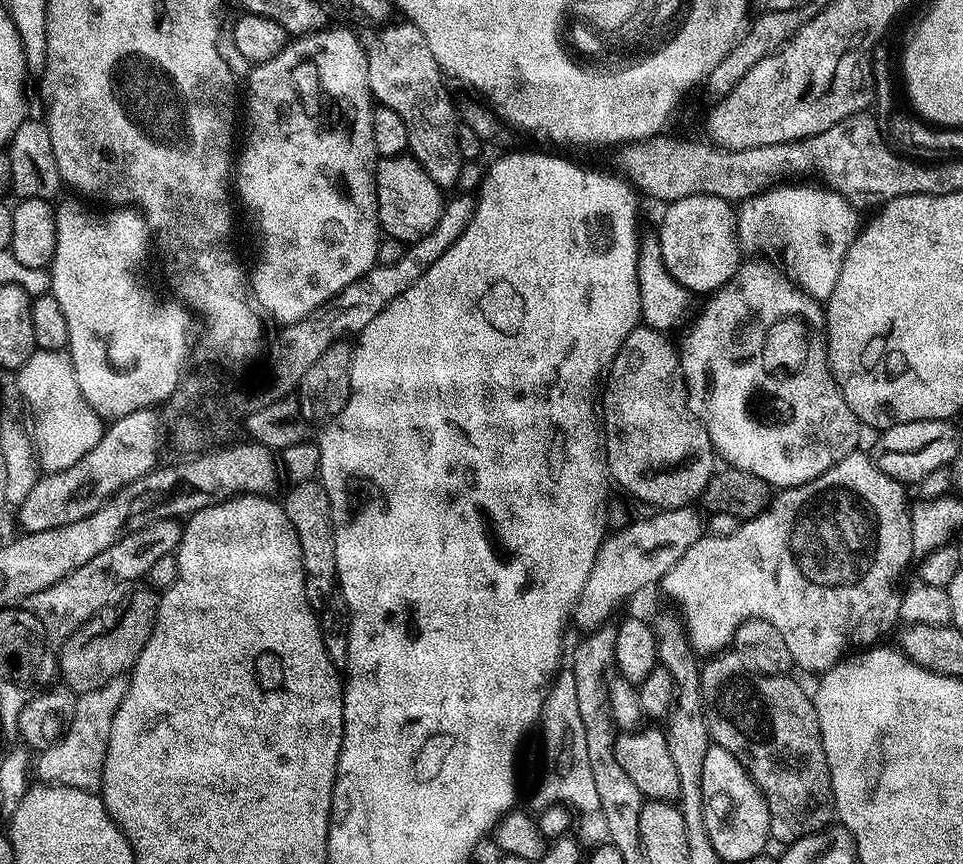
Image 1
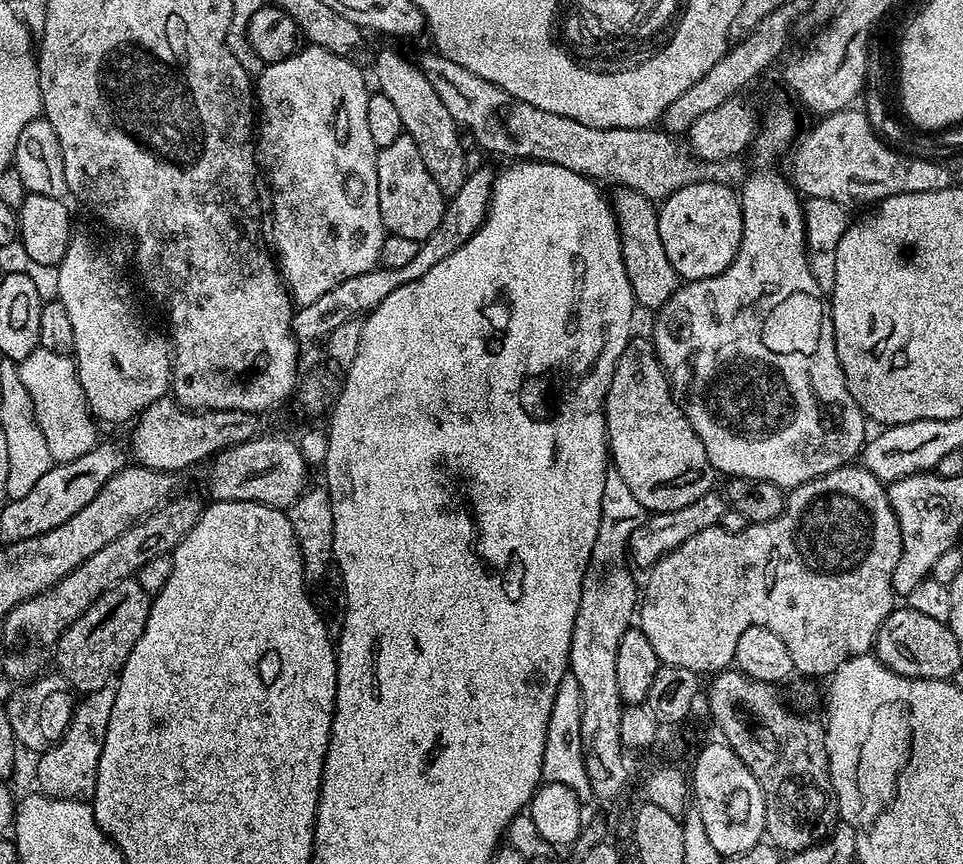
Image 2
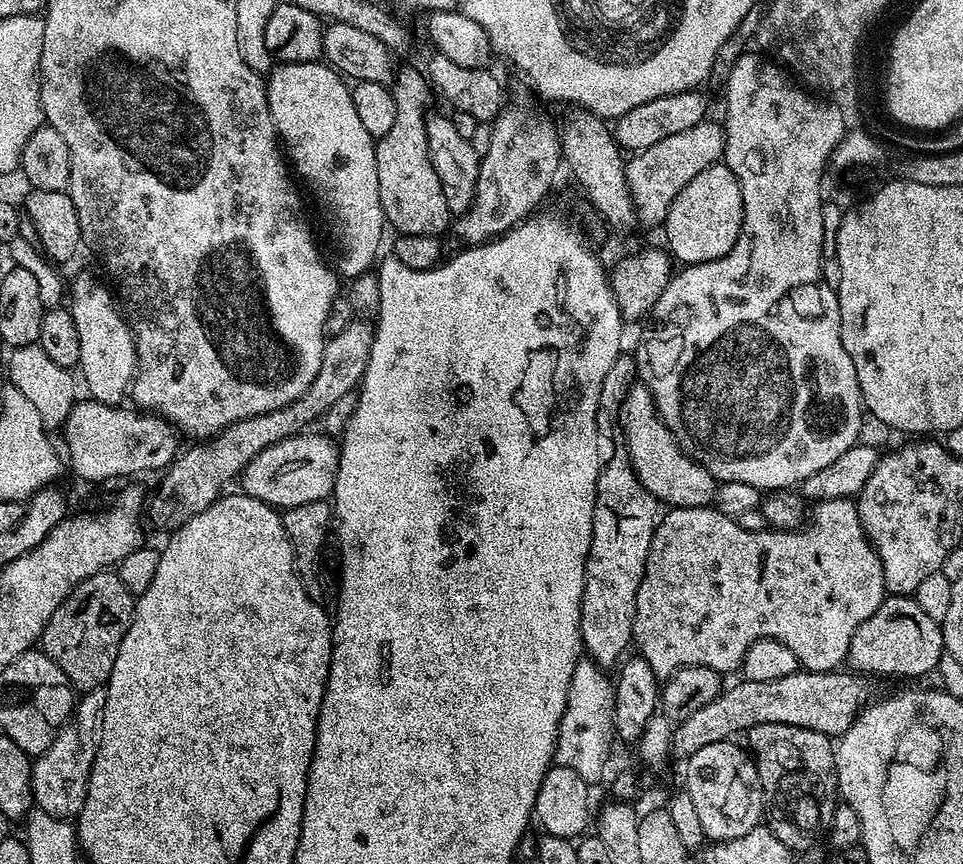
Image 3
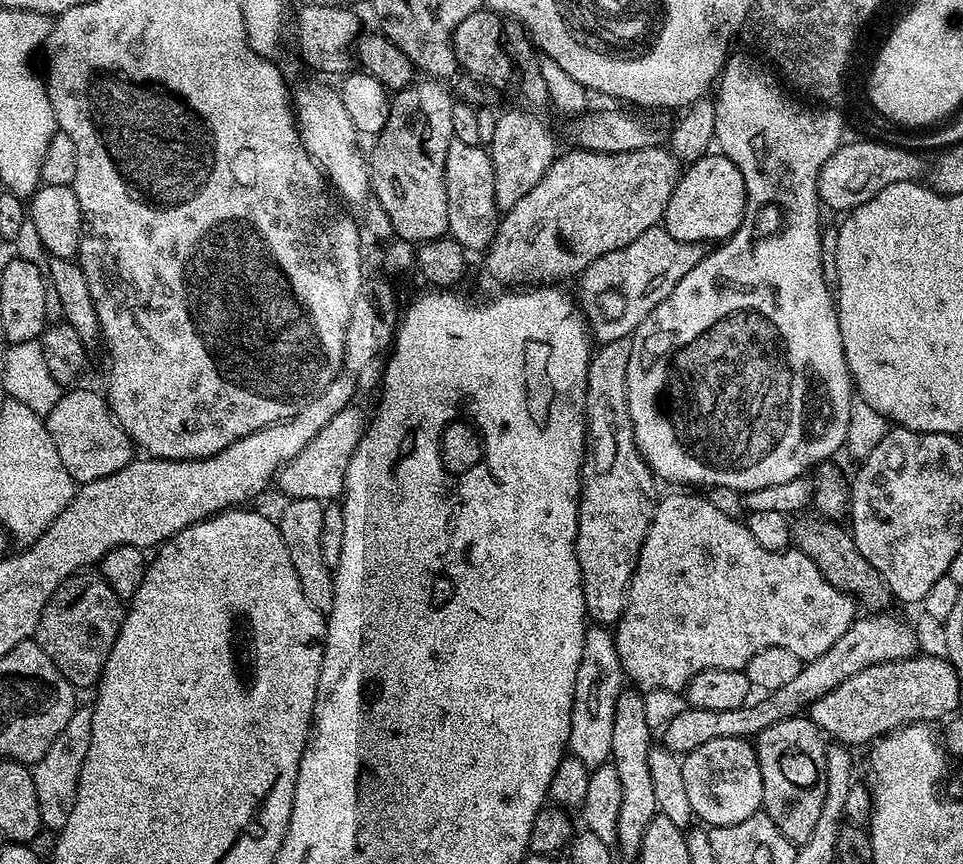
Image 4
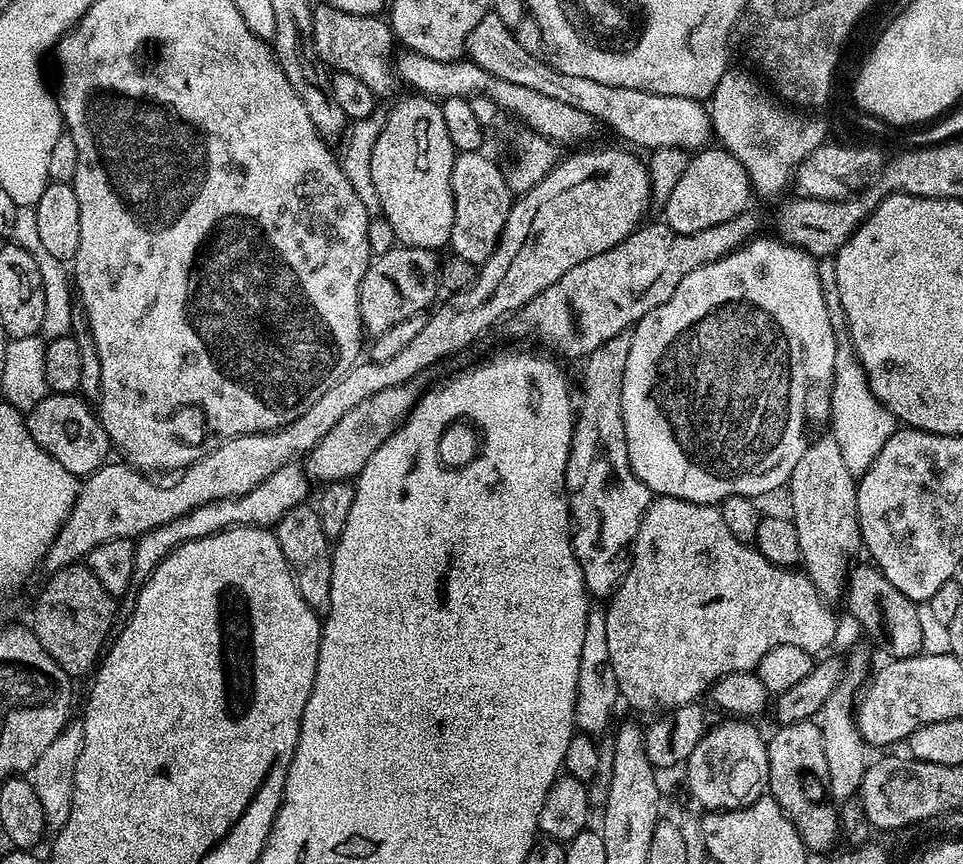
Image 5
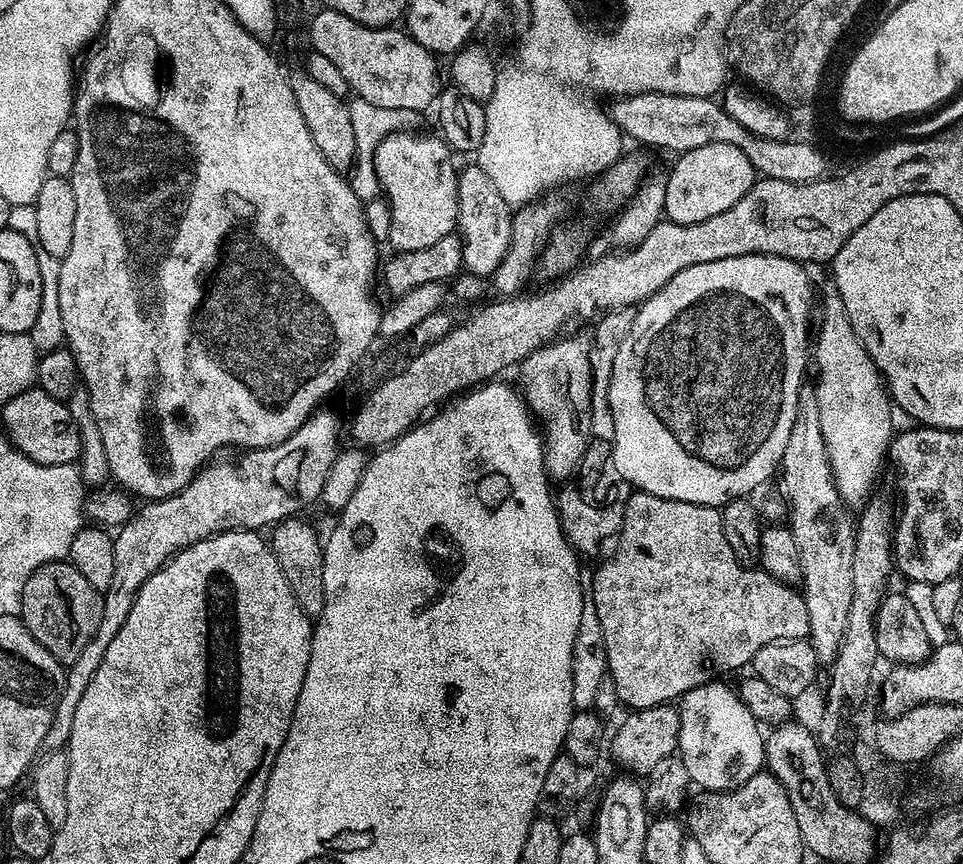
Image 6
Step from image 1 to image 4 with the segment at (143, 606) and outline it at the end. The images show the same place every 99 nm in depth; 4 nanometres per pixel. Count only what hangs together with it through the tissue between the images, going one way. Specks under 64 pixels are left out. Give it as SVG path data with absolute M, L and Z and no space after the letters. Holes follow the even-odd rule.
M77 574L64 580L50 602L46 602L34 639L73 688L91 689L99 681L106 658L110 658L110 650L120 633L125 611L125 601L110 590L102 577L98 574Z

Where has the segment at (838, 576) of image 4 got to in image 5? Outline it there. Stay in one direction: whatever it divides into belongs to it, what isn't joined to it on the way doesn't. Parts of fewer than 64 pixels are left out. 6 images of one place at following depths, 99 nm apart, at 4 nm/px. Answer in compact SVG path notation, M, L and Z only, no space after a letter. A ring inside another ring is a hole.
M853 563L846 577L846 596L847 592L848 608L857 620L853 621L865 633L874 631L877 624L880 627L880 644L889 652L889 657L901 660L907 656L921 655L922 622L918 618L917 603L888 581L876 564ZM876 608L880 612L876 612Z

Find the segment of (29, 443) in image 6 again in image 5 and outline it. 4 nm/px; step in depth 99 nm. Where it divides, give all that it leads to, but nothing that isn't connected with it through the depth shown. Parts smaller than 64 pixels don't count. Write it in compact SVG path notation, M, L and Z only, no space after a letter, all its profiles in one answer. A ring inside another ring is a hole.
M49 394L42 398L42 402L38 402L38 406L30 409L26 416L28 433L34 438L34 442L38 442L38 446L42 450L46 450L46 454L50 454L55 460L62 462L62 466L66 466L66 470L70 470L78 478L91 476L109 459L108 452L110 453L110 441L106 430L100 424L99 415L93 409L91 412L88 408L91 408L89 401L79 395Z

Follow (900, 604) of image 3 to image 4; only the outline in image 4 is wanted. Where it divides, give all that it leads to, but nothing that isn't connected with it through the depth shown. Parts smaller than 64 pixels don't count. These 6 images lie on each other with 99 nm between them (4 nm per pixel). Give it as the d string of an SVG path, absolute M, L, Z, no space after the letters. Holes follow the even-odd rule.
M864 614L852 621L850 630L830 646L826 654L807 661L801 667L798 678L793 678L786 686L767 693L755 704L749 702L743 708L734 710L702 710L691 706L685 707L685 712L680 712L664 728L663 747L677 754L687 754L710 742L714 738L723 736L739 736L741 738L755 738L765 732L770 726L788 720L791 716L801 715L808 710L812 703L822 698L830 690L834 690L846 678L858 674L875 664L890 662L891 660L908 660L917 655L916 629L911 623L899 620L896 616L888 614Z

